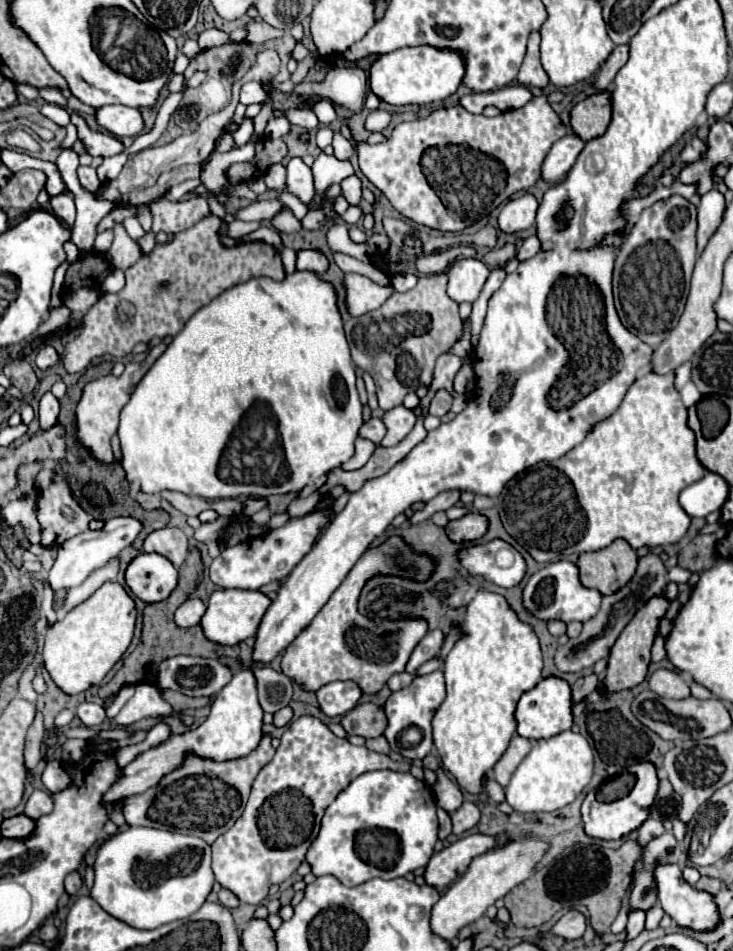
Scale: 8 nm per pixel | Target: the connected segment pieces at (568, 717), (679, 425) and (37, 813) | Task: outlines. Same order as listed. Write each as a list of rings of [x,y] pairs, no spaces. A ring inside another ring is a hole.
[[[544,678],[532,690],[524,692],[516,708],[516,734],[528,740],[552,738],[572,726],[572,698],[568,682],[560,678]]]
[[[648,370],[644,376],[636,378],[636,382],[628,388],[622,404],[618,406],[618,410],[608,418],[608,420],[602,420],[600,424],[594,424],[588,432],[588,436],[576,446],[572,448],[564,458],[558,458],[550,464],[550,468],[546,468],[546,462],[540,462],[528,470],[524,470],[522,474],[514,476],[502,490],[502,494],[498,496],[498,510],[500,510],[500,520],[506,528],[506,532],[522,546],[530,552],[530,556],[536,560],[536,562],[554,562],[554,558],[558,556],[570,556],[570,554],[582,554],[582,552],[594,552],[594,550],[602,550],[606,548],[608,544],[612,544],[616,538],[622,538],[626,540],[634,550],[642,548],[642,546],[664,546],[664,544],[674,544],[678,542],[688,526],[690,526],[690,516],[680,508],[678,504],[678,494],[682,488],[690,486],[692,482],[700,480],[704,476],[704,466],[698,462],[696,458],[696,440],[694,440],[694,432],[688,428],[688,412],[686,412],[686,406],[682,404],[680,400],[680,392],[676,390],[674,386],[674,378],[676,374],[674,372],[668,372],[664,376]]]
[[[34,790],[34,794],[26,802],[24,814],[28,818],[32,818],[32,820],[38,820],[40,816],[46,816],[48,812],[52,812],[52,796],[50,796],[50,792]]]

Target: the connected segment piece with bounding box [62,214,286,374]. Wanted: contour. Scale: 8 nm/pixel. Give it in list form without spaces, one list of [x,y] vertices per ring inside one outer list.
[[[208,214],[192,228],[174,234],[170,242],[158,244],[152,254],[142,256],[132,268],[128,268],[126,286],[120,292],[102,294],[98,298],[98,302],[84,314],[82,332],[66,342],[62,364],[66,372],[76,374],[86,370],[94,358],[104,354],[122,358],[128,356],[136,344],[148,342],[154,336],[176,336],[184,324],[218,294],[260,276],[278,282],[284,280],[286,274],[278,250],[266,242],[244,242],[226,248],[218,236],[218,216]]]

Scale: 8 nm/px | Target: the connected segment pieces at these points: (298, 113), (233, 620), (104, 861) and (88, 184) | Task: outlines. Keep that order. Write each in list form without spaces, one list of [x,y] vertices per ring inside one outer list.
[[[294,108],[294,110],[288,110],[284,116],[288,118],[288,122],[290,122],[290,124],[300,126],[300,128],[316,130],[316,128],[320,126],[320,122],[318,122],[316,114],[314,114],[310,108],[306,108],[306,110],[298,110],[298,108]]]
[[[216,590],[210,596],[208,602],[208,610],[200,622],[204,636],[220,646],[236,646],[238,642],[244,642],[246,638],[252,638],[258,630],[258,624],[266,612],[266,608],[270,606],[270,600],[260,594],[260,592],[252,592],[252,590]]]
[[[128,828],[110,836],[96,852],[92,900],[116,920],[152,930],[196,912],[212,890],[214,874],[210,868],[210,846],[188,834],[158,828]]]
[[[80,166],[78,168],[78,178],[80,184],[88,190],[88,192],[96,192],[100,188],[100,180],[96,176],[96,170],[92,166]]]

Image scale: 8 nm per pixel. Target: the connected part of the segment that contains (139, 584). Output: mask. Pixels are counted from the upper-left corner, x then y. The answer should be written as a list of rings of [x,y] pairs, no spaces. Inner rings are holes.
[[[140,552],[126,568],[130,590],[146,604],[166,600],[178,584],[178,570],[160,554]]]

